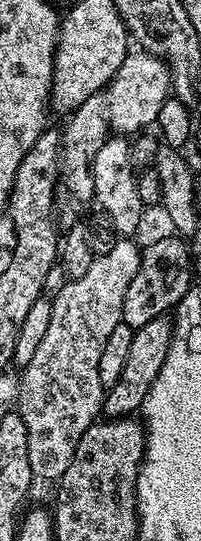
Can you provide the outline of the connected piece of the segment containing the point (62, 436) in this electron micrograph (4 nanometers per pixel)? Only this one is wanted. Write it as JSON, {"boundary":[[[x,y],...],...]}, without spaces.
{"boundary":[[[131,239],[116,240],[113,251],[109,251],[105,255],[96,257],[93,267],[89,267],[89,271],[85,275],[81,275],[81,279],[76,281],[68,280],[65,287],[61,287],[59,294],[51,301],[53,307],[53,316],[49,327],[45,331],[45,335],[41,338],[40,345],[37,346],[37,352],[33,355],[33,359],[29,359],[29,363],[22,370],[21,384],[19,387],[19,399],[17,402],[17,412],[21,415],[21,419],[25,419],[25,431],[29,435],[29,467],[31,468],[32,478],[43,481],[58,482],[61,475],[65,475],[65,467],[69,467],[69,463],[73,459],[73,451],[77,451],[77,443],[81,439],[81,435],[85,435],[85,431],[89,426],[95,424],[100,416],[103,407],[103,394],[105,392],[101,383],[101,375],[97,375],[97,363],[101,363],[101,351],[105,347],[105,339],[109,339],[109,334],[113,332],[113,327],[121,324],[123,319],[123,304],[125,303],[125,287],[129,287],[133,275],[137,275],[137,267],[139,266],[140,246]]]}

